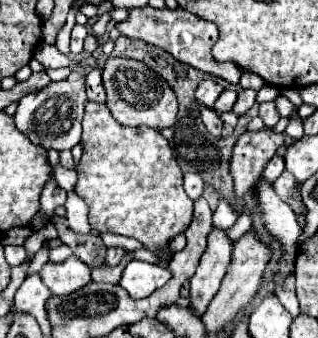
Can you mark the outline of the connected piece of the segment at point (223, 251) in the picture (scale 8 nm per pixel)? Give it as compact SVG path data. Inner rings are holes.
M213 228L207 238L207 248L199 260L197 272L191 278L191 306L197 316L205 312L213 296L217 294L221 280L231 264L231 240L225 230Z

